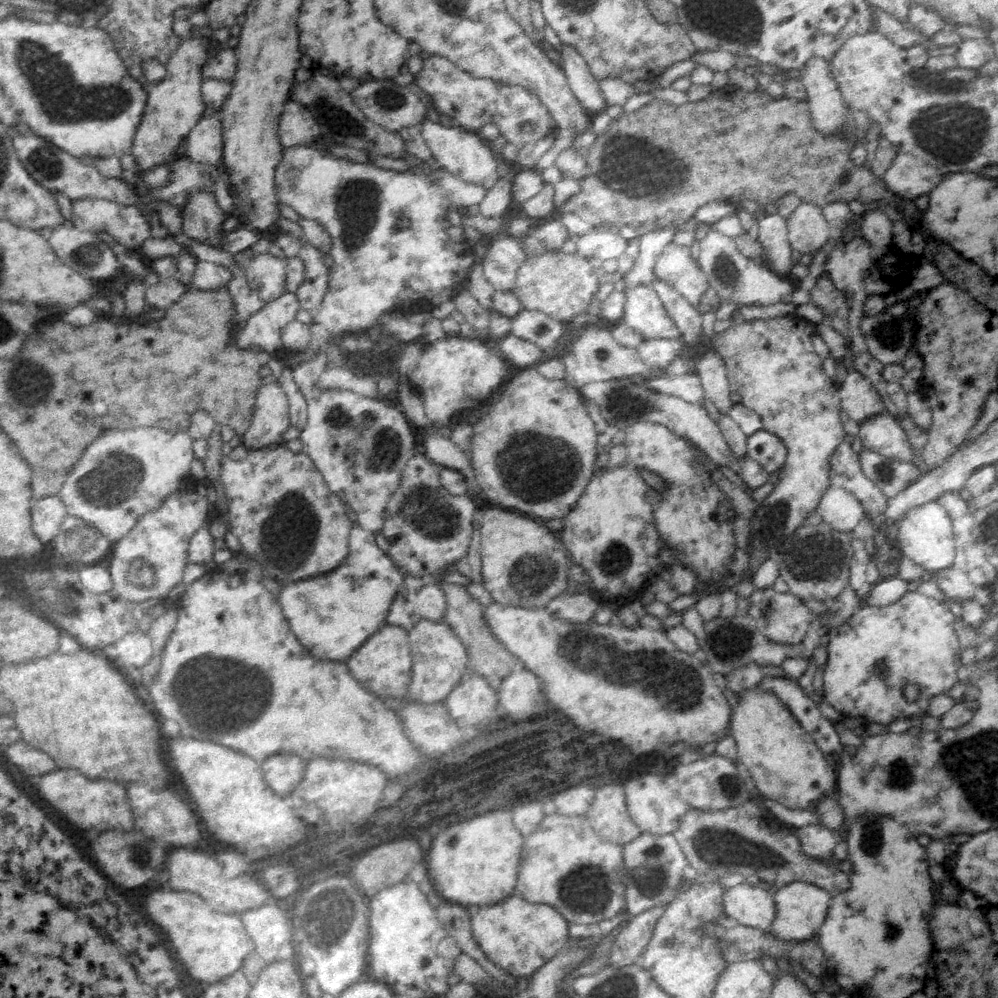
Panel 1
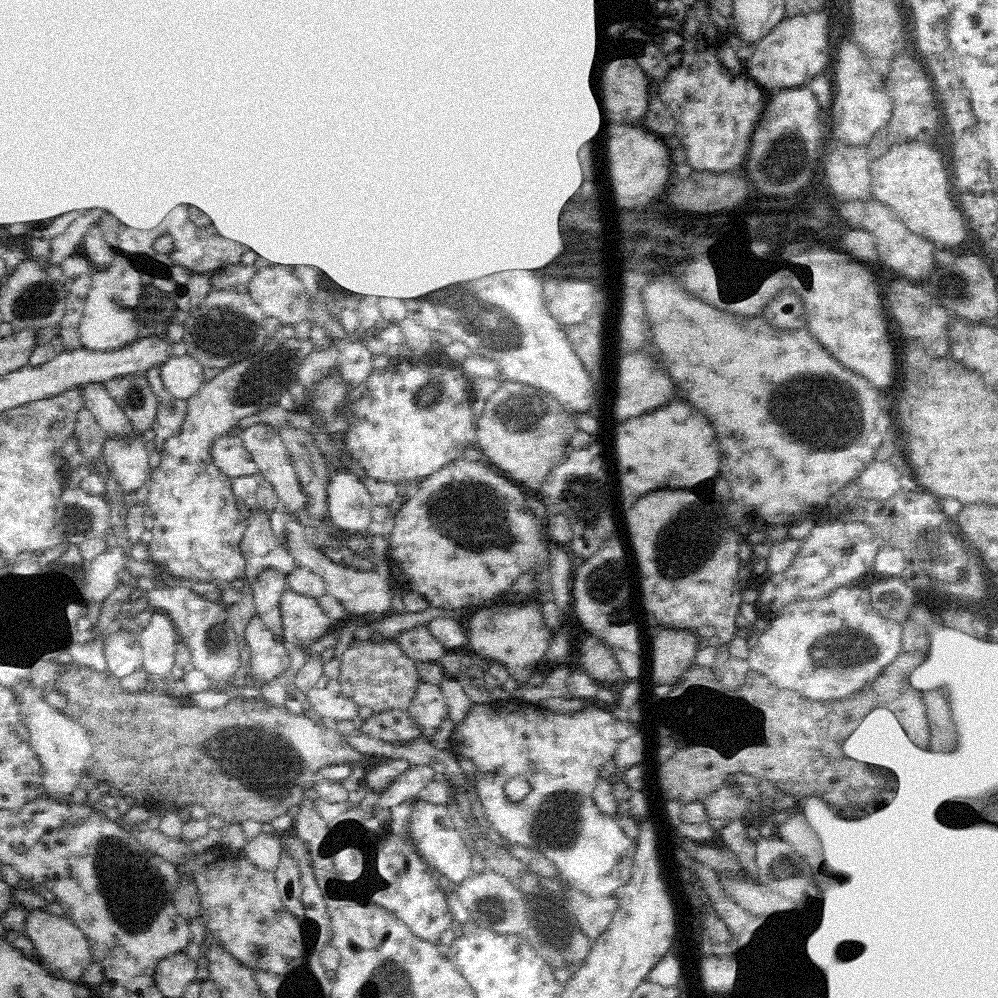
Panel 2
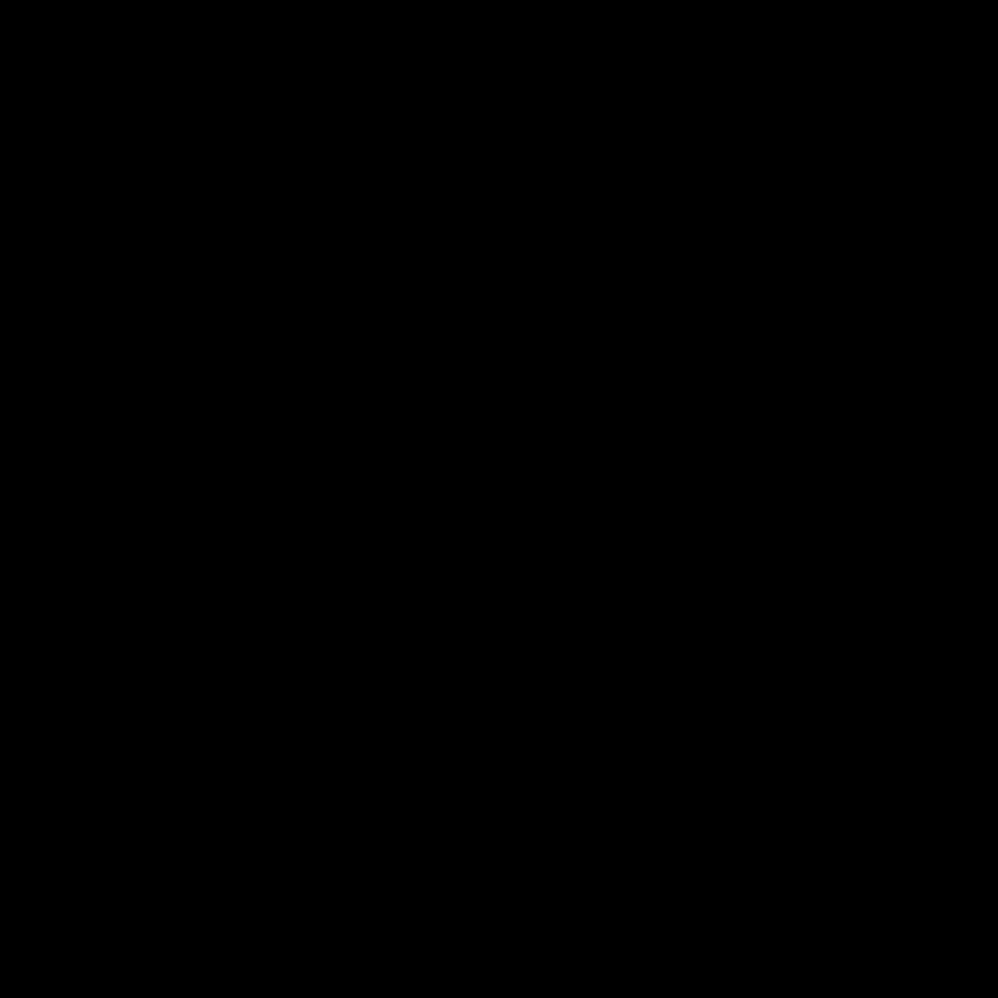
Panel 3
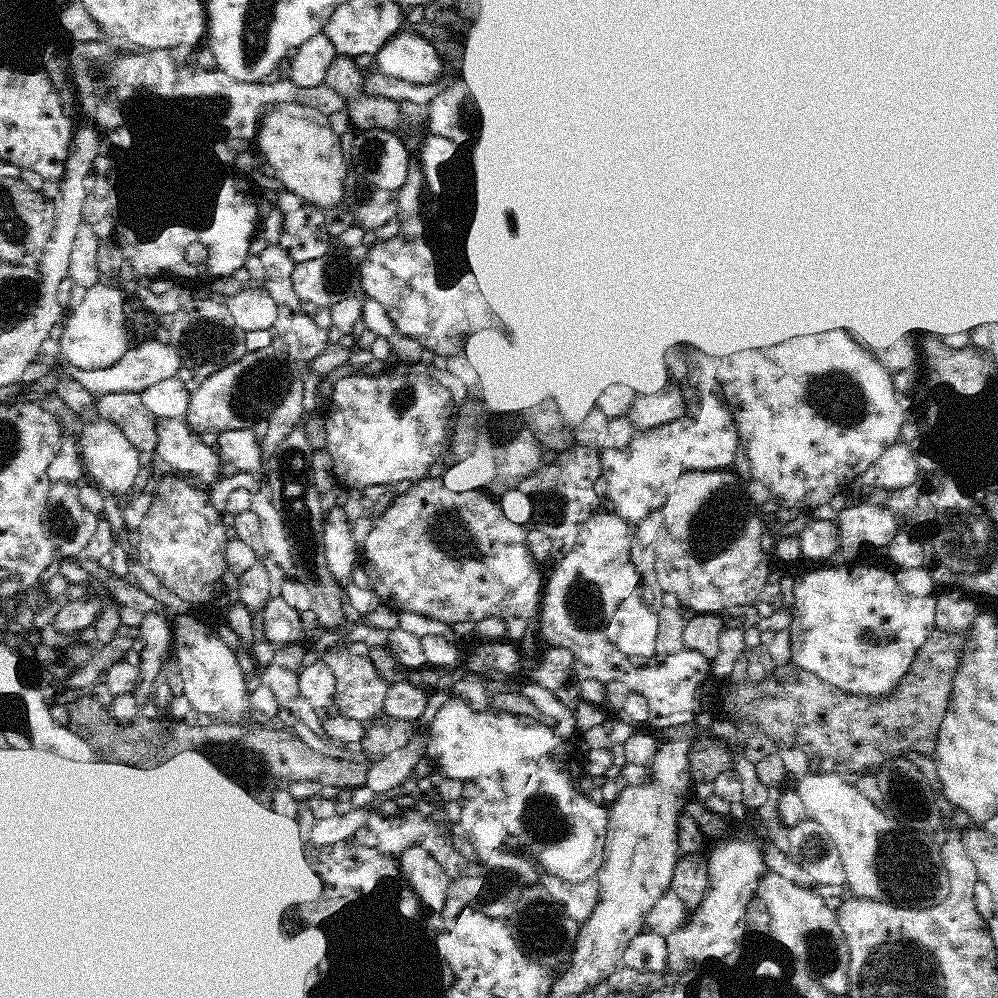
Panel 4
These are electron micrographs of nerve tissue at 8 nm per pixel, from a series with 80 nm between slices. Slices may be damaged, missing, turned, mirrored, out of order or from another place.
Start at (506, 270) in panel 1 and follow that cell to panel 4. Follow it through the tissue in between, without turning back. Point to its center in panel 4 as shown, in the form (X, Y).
(404, 699)

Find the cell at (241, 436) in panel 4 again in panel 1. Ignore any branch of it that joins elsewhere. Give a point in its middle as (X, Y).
(621, 402)

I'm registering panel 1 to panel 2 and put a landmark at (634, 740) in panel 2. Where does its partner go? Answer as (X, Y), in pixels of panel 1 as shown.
(315, 306)

